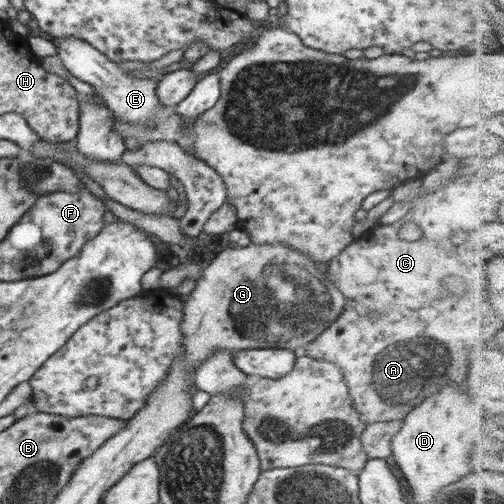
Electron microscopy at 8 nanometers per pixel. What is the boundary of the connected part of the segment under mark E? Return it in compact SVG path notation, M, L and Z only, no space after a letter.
M71 36L58 39L57 55L61 58L64 68L73 77L82 80L82 82L88 82L95 88L95 94L103 98L105 106L110 108L116 117L122 117L125 121L144 121L145 126L148 125L148 120L151 121L162 107L166 107L159 102L156 94L157 84L162 76L176 70L189 70L194 65L183 59L163 68L163 72L156 77L132 79L132 77L128 77L128 73L124 73L119 68L118 64L108 60L91 44Z

